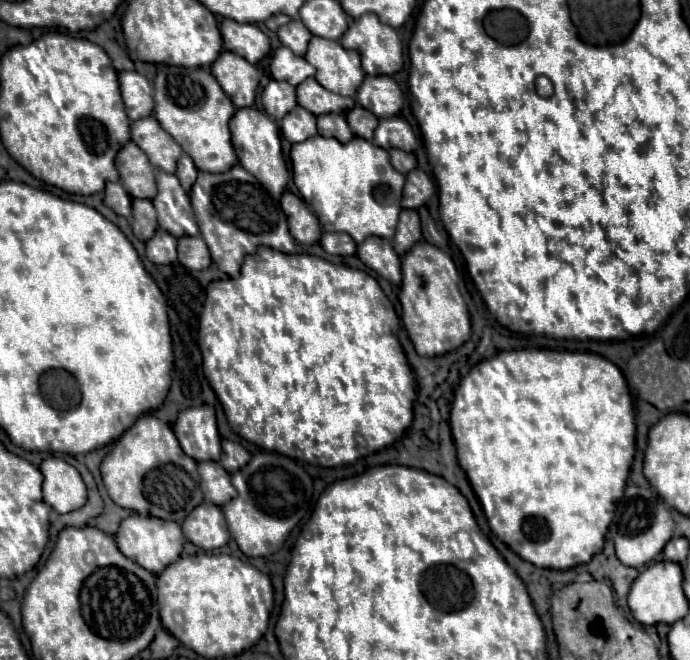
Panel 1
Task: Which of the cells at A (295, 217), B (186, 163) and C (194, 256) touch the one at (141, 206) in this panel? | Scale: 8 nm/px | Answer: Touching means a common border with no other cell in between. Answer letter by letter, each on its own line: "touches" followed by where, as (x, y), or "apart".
A: apart
B: apart
C: apart

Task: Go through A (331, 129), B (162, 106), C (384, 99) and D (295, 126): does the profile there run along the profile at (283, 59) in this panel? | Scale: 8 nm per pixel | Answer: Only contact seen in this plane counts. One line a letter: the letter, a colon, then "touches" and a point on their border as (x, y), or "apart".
A: apart
B: apart
C: apart
D: apart

